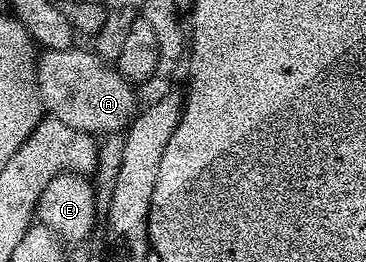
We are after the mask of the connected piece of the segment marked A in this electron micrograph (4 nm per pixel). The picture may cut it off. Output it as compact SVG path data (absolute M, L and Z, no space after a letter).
M44 50L38 56L37 85L42 108L75 130L99 137L126 130L139 111L134 86L92 50Z

